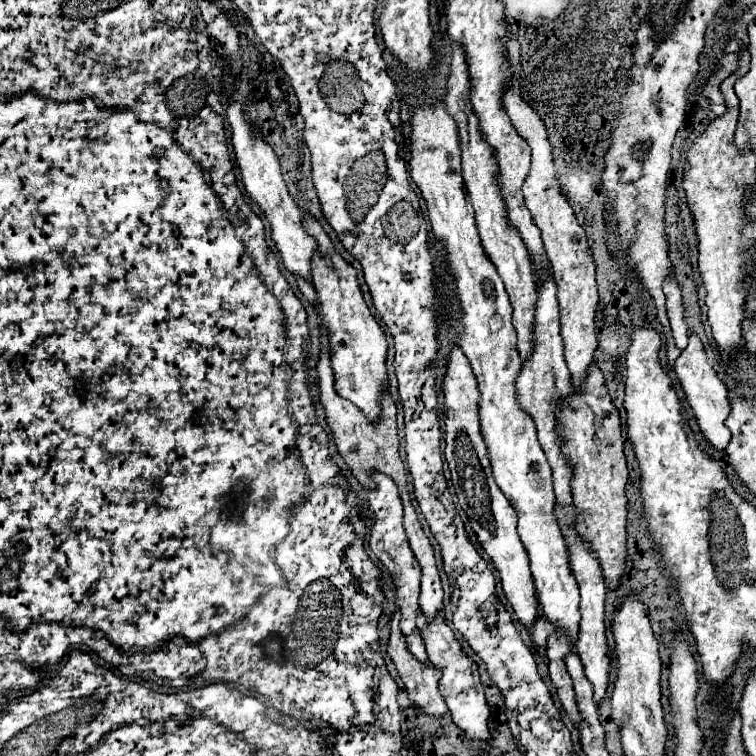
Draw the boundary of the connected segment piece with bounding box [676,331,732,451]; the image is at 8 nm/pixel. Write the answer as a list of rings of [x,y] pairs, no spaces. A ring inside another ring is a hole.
[[[688,331],[688,337],[690,337],[690,343],[688,347],[682,351],[682,355],[676,359],[676,375],[678,375],[678,381],[684,389],[684,395],[686,395],[686,401],[690,403],[694,415],[696,415],[696,421],[698,421],[698,427],[704,435],[704,439],[716,449],[716,451],[726,451],[730,439],[732,439],[732,433],[730,429],[724,425],[726,417],[730,415],[730,401],[728,401],[728,393],[726,393],[726,387],[724,383],[720,381],[720,377],[716,375],[716,371],[712,369],[712,365],[708,363],[708,357],[706,357],[706,351],[702,347],[702,341],[692,333]]]

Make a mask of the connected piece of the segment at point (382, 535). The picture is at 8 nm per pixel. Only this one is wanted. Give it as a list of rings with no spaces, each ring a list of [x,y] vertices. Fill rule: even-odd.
[[[372,473],[370,475],[376,483],[374,491],[366,491],[368,493],[368,503],[370,503],[370,511],[372,511],[372,533],[370,533],[370,549],[372,553],[382,561],[382,565],[388,569],[388,573],[392,575],[392,581],[398,589],[398,609],[400,609],[400,631],[406,637],[408,643],[408,651],[424,665],[428,665],[428,655],[424,649],[424,639],[420,629],[416,627],[416,617],[420,613],[420,605],[418,605],[418,595],[420,595],[420,565],[410,549],[404,525],[402,525],[402,501],[396,489],[396,483],[382,475],[382,473]]]

